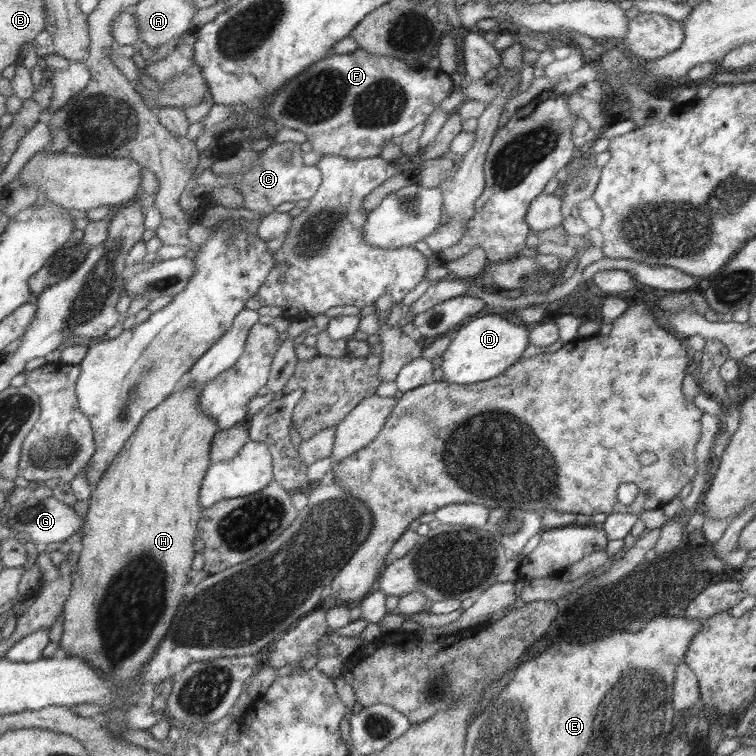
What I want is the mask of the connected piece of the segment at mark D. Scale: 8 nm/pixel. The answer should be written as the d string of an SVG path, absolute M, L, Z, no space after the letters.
M488 313L470 318L455 331L455 336L453 335L453 339L440 355L442 378L452 384L463 385L481 383L500 375L521 357L529 343L528 334L525 325L511 323L502 313Z

